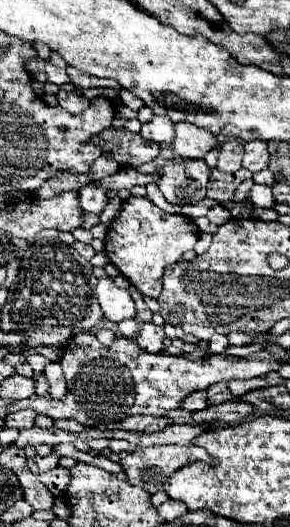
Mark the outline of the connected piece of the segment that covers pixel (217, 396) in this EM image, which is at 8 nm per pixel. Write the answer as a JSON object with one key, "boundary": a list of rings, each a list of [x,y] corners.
{"boundary":[[[212,384],[206,392],[208,392],[208,404],[222,404],[234,398],[232,392],[228,390],[228,384]]]}

